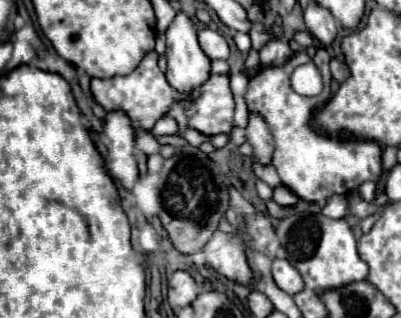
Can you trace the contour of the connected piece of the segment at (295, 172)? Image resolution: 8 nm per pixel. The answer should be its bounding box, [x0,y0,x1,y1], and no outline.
[246,49,382,205]

